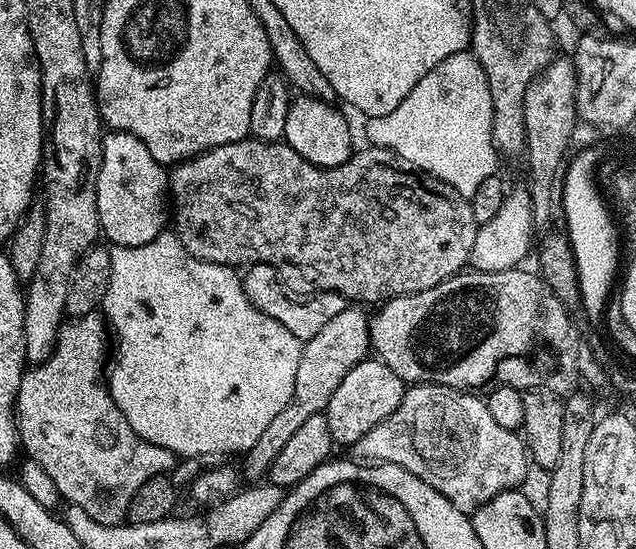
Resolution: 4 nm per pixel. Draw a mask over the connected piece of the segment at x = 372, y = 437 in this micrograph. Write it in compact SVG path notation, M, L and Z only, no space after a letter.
M434 383L412 384L410 387L404 388L401 403L393 411L393 415L389 415L387 419L381 423L377 423L377 427L373 427L373 431L369 431L364 437L357 439L357 443L353 447L354 456L367 463L400 465L405 471L417 475L417 479L429 483L429 487L433 487L438 493L445 495L445 499L449 499L449 503L453 503L453 507L457 507L462 513L470 515L475 510L480 509L489 499L493 499L497 494L504 493L507 489L518 490L522 486L519 484L527 477L527 465L529 466L529 454L525 448L525 442L522 436L516 430L500 427L494 421L493 415L489 415L489 407L487 406L486 400L482 396L474 396L477 395L471 391L450 389L444 385L436 385Z

